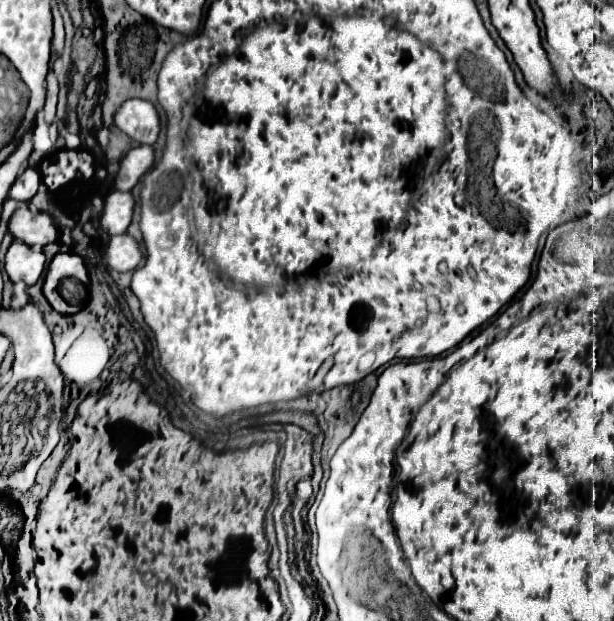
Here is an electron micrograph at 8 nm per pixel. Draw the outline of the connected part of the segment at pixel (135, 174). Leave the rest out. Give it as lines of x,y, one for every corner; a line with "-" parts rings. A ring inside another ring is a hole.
137,146
129,150
119,164
119,172
113,180
113,188
119,192
129,192
151,166
153,166
151,146

